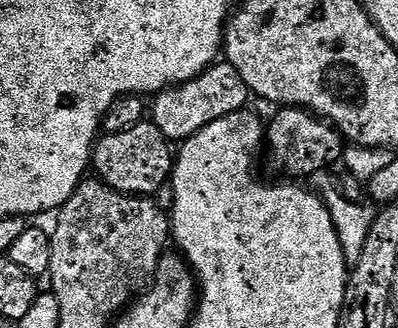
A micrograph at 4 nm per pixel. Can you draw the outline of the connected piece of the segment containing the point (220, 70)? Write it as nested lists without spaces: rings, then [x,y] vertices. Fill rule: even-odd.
[[[216,63],[206,69],[201,75],[189,79],[183,85],[172,85],[170,89],[163,89],[154,94],[149,105],[149,117],[161,134],[171,143],[188,141],[197,131],[217,123],[217,119],[225,119],[225,115],[233,115],[239,109],[248,108],[249,90],[245,79],[237,75],[233,66],[226,63]]]

